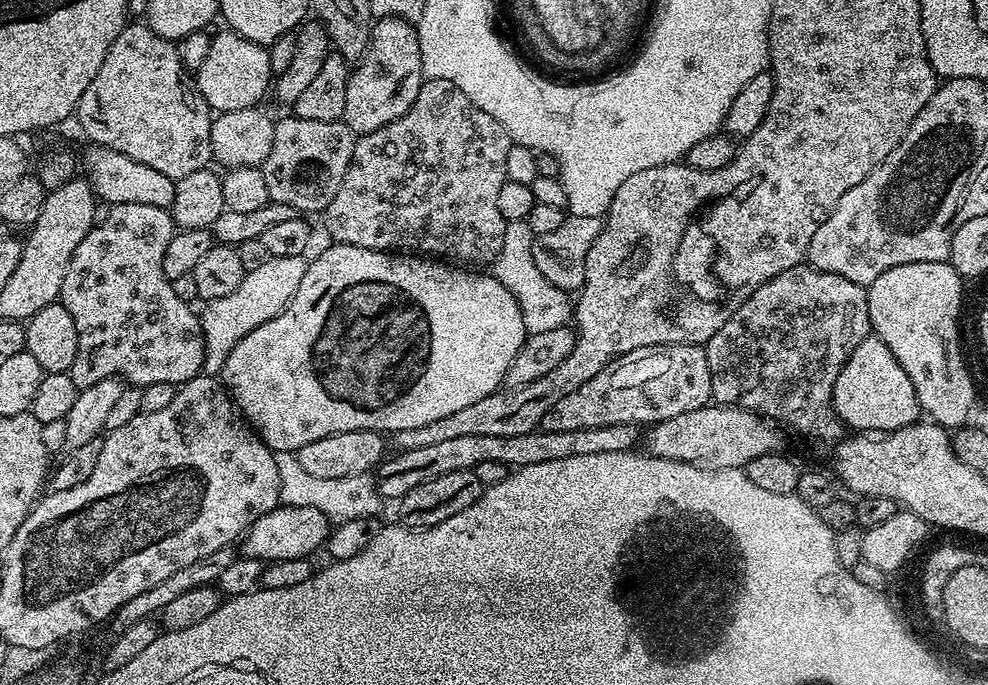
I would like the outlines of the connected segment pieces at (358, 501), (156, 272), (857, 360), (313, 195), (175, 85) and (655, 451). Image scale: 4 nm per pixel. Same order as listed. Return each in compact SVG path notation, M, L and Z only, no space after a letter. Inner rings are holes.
M290 451L275 452L275 465L278 468L279 496L283 505L311 506L326 514L335 525L354 518L377 517L386 502L377 490L375 477L371 473L350 475L345 478L315 477L304 470L296 456Z
M111 205L107 209L108 217L104 221L101 219L89 232L82 242L74 250L70 258L70 266L66 270L66 278L62 278L62 290L60 291L59 303L70 310L70 318L74 318L74 326L78 326L78 354L74 358L74 366L70 373L72 381L77 389L89 388L103 380L119 378L129 385L145 388L154 382L170 382L174 385L182 385L190 382L194 377L204 372L204 331L200 325L200 317L197 309L192 309L193 305L187 300L178 298L174 294L172 282L166 278L162 270L162 258L166 254L166 246L170 246L170 238L174 231L172 223L172 213L167 208L159 208L150 205Z
M869 334L854 346L854 354L850 354L834 382L830 407L849 429L856 432L893 432L917 423L922 416L914 382L910 382L906 370L902 370L902 362L894 358L890 346L875 334Z
M288 114L285 120L277 119L274 130L274 146L270 148L270 154L262 165L269 201L295 208L300 214L323 213L324 209L330 206L334 194L338 194L338 186L342 186L342 178L346 178L346 170L352 161L352 151L355 145L354 133L347 124L339 120L310 122L306 118L298 118L294 114Z
M125 23L118 38L114 38L114 46L106 50L106 58L102 58L102 66L98 66L94 82L86 86L82 98L76 104L74 116L75 119L80 119L81 130L93 140L93 145L126 154L127 157L166 174L167 178L181 180L186 178L186 174L194 174L194 170L209 167L212 160L210 126L214 113L206 98L202 98L202 94L196 89L193 73L180 60L179 47L173 41L154 34L147 23L132 23Z
M709 406L698 410L686 410L686 414L678 414L678 418L666 418L660 424L653 425L651 455L667 460L677 460L687 464L699 464L706 468L739 468L754 462L754 458L762 458L762 454L777 451L780 445L780 432L771 419L760 416L757 412L748 412L744 408L725 408Z

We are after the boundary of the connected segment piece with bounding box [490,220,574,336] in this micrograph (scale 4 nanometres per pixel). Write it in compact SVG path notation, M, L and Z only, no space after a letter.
M510 220L506 226L506 235L502 238L502 250L498 250L498 258L490 265L491 275L495 276L498 282L502 282L502 286L506 286L510 294L514 294L522 310L524 331L528 336L563 328L574 316L574 304L569 293L554 286L538 270L538 265L534 262L534 244L528 221Z

